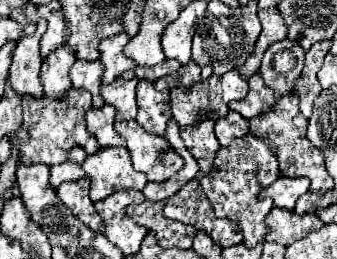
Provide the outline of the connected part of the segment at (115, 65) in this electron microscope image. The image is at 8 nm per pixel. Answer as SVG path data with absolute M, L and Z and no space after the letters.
M117 34L111 38L105 38L99 44L99 52L101 52L101 62L105 66L105 74L103 74L103 84L113 82L113 78L117 78L119 74L123 74L125 70L135 70L137 64L135 60L127 58L123 54L123 46L129 42L127 34Z

